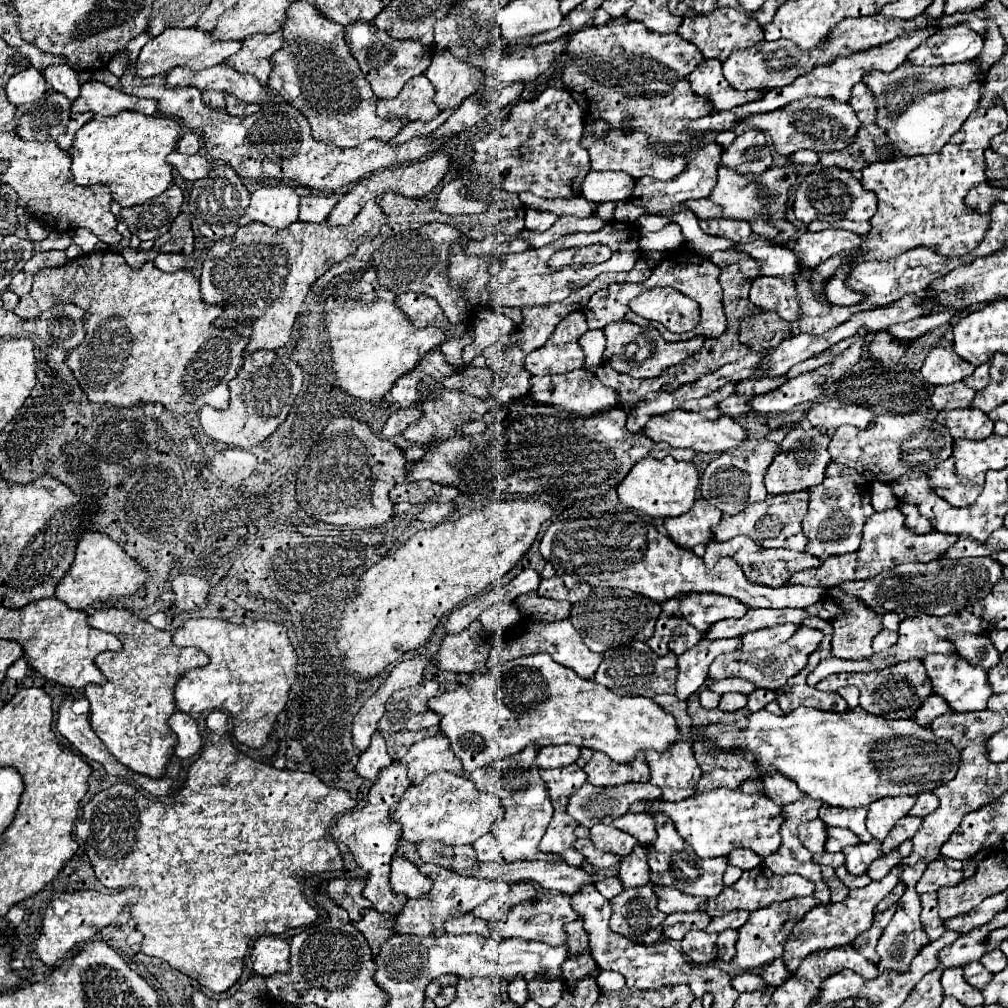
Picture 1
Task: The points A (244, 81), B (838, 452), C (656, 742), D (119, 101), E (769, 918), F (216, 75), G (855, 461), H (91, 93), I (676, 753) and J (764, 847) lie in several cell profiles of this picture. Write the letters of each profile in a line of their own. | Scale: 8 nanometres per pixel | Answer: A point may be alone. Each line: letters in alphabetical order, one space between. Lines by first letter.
A F
B G
C
D H
E
I
J

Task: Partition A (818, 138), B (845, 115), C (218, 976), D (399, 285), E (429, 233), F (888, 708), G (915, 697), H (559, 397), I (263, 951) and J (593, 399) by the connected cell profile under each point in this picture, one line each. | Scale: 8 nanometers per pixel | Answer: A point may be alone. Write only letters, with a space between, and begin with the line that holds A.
A B
C
D E
F G
H J
I

